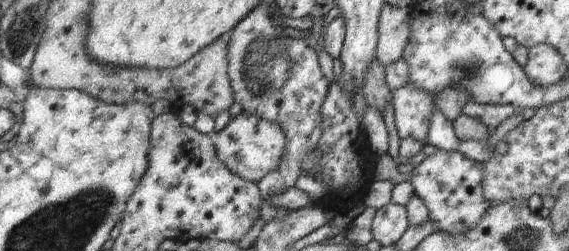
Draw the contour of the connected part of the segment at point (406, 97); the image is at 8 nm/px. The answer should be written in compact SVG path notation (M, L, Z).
M404 84L391 94L394 119L400 139L416 138L427 143L434 99L424 90Z

